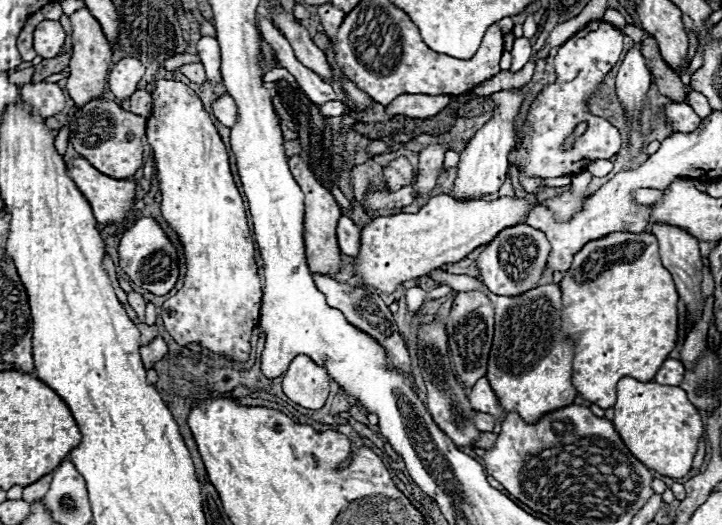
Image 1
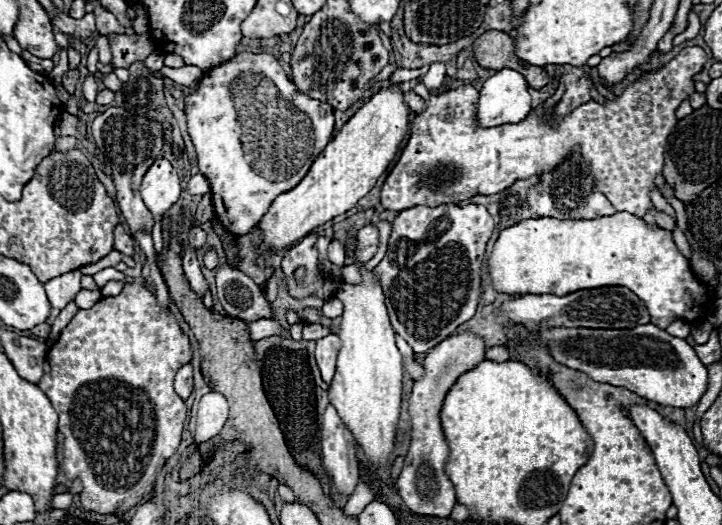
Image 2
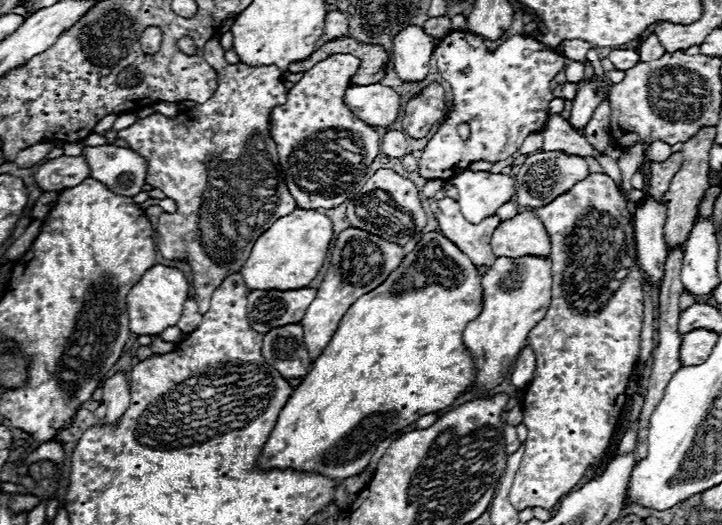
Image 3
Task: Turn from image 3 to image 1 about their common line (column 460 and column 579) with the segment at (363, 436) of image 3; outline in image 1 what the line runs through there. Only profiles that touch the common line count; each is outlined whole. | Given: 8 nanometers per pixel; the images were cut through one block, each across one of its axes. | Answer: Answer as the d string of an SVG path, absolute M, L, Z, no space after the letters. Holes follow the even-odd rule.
M614 232L612 236L604 236L604 240L592 240L592 244L586 244L574 256L572 268L562 278L560 288L564 302L562 330L578 336L572 384L584 400L606 410L616 402L616 384L620 378L632 376L640 382L650 382L676 346L678 292L672 274L660 262L654 234L640 232L632 236L632 232Z

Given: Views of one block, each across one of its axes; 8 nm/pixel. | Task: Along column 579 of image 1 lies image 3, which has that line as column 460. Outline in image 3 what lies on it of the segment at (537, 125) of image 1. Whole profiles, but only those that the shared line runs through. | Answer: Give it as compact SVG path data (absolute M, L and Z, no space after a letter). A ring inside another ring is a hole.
M450 32L434 50L434 58L438 60L438 72L444 80L452 86L452 108L446 116L446 120L440 124L436 134L428 140L426 148L422 150L422 156L418 160L418 174L426 180L452 180L460 172L464 172L470 164L478 160L486 162L500 162L512 156L524 142L524 138L532 132L540 132L550 116L548 104L554 98L550 90L552 78L564 68L566 58L556 54L552 48L544 46L542 42L536 42L534 38L524 36L512 36L504 40L496 52L486 52L482 38L472 32ZM466 122L470 126L470 138L464 142L458 136L458 124Z

